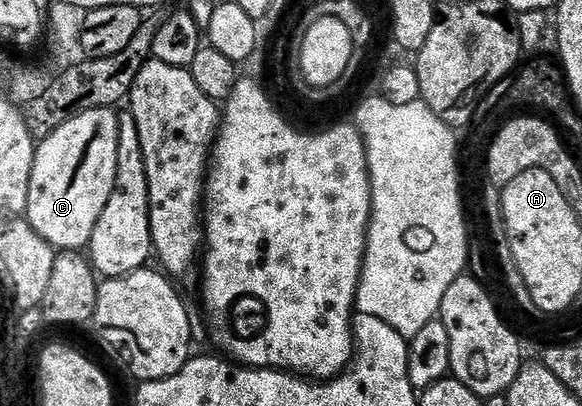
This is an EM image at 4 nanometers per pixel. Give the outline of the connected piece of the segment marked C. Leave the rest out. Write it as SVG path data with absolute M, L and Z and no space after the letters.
M112 107L88 109L60 125L60 129L34 148L32 181L28 185L28 205L24 214L32 229L36 229L36 233L58 251L82 251L89 244L96 221L100 221L100 213L104 213L104 205L108 205L108 197L112 197L116 185L118 117L119 112Z

